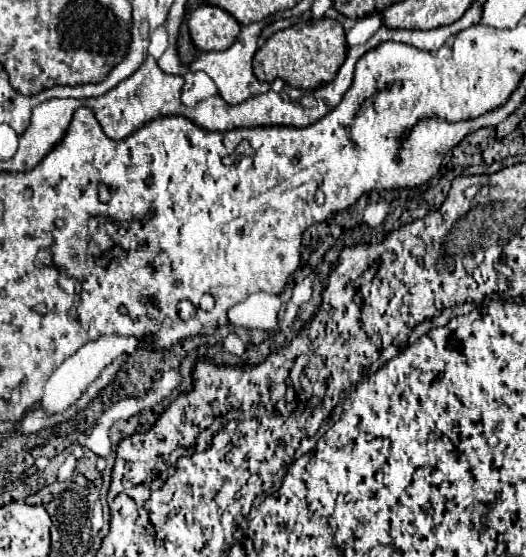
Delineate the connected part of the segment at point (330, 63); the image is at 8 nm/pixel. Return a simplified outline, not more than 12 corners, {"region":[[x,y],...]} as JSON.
{"region":[[302,20],[254,56],[260,82],[316,90],[344,64],[338,20]]}

